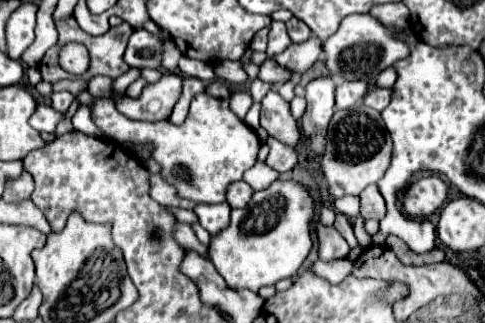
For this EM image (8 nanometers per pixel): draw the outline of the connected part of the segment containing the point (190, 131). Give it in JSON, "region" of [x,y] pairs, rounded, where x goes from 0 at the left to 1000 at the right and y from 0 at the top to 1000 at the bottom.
{"region":[[[179,276],[161,288],[161,313],[190,325],[194,381],[231,433],[272,437],[280,449],[313,449],[313,492],[326,498],[334,554],[363,579],[363,604],[371,616],[388,616],[388,622],[400,622],[400,628],[458,628],[458,622],[466,622],[466,579],[478,560],[495,560],[503,529],[515,523],[528,505],[528,474],[536,461],[536,430],[524,412],[524,399],[515,399],[499,368],[487,362],[487,350],[474,337],[474,307],[445,307],[445,300],[433,300],[425,288],[400,294],[400,307],[392,319],[392,350],[388,350],[384,375],[367,393],[346,381],[346,375],[305,381],[305,375],[260,368],[260,356],[252,356],[235,331],[235,307],[219,300],[219,307],[198,313]]]}

